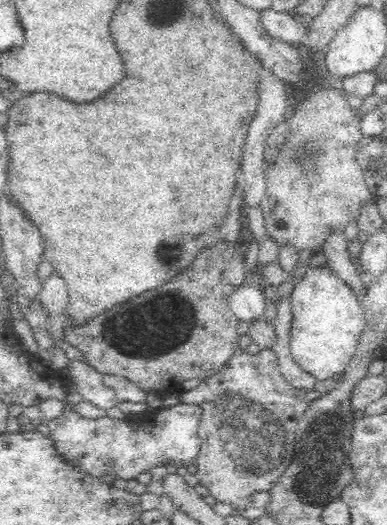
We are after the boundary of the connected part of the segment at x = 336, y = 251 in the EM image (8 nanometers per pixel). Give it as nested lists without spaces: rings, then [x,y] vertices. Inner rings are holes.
[[[344,233],[334,234],[323,253],[329,259],[328,267],[339,276],[340,281],[346,283],[358,301],[368,293],[370,279],[361,272],[357,261],[348,252],[347,239]]]

